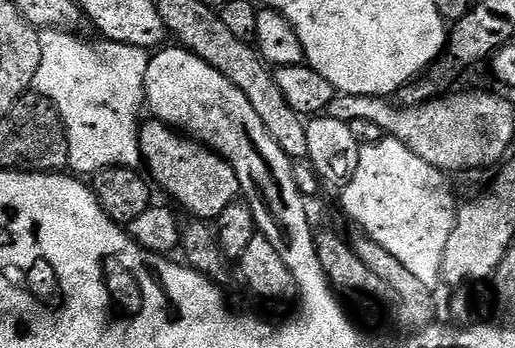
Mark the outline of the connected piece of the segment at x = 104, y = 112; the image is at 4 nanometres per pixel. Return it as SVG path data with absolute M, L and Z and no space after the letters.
M62 28L41 31L40 68L33 85L62 114L70 149L69 169L78 176L93 176L110 166L141 167L138 113L144 110L147 51L105 40L93 46L74 34Z

